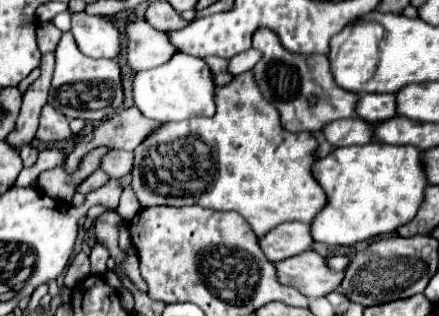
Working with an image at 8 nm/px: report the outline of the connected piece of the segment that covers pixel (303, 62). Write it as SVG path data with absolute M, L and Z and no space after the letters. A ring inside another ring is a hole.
M259 28L253 34L253 48L263 52L263 58L253 68L257 84L263 92L263 96L269 102L273 102L277 106L277 110L281 112L283 128L287 128L291 132L303 132L303 130L321 132L323 126L327 126L333 120L357 116L355 102L359 100L359 96L355 96L355 92L347 92L347 90L339 88L335 84L327 56L317 54L317 56L303 58L297 54L291 54L281 46L277 34L267 28ZM311 94L315 94L321 100L315 106L307 108L307 96L311 96Z

